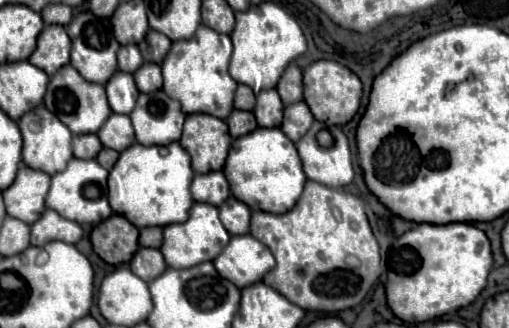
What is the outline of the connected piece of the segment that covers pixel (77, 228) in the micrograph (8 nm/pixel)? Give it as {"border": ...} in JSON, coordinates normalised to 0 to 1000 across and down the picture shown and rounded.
{"border":[[[90,640],[75,677],[63,683],[63,750],[86,750],[86,738],[122,732],[149,744],[161,726],[161,689],[153,677],[122,665],[106,640]]]}

